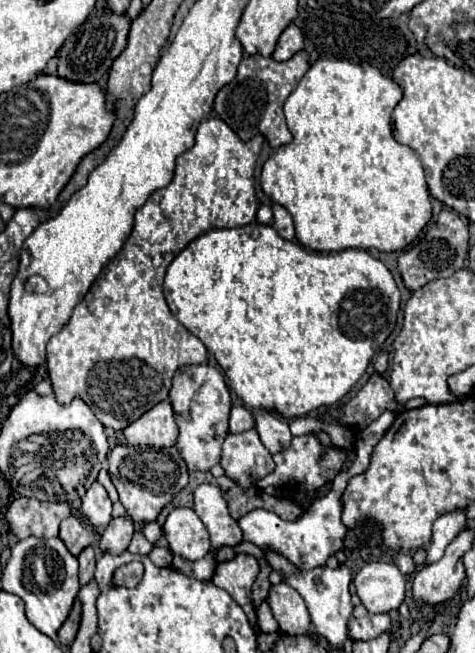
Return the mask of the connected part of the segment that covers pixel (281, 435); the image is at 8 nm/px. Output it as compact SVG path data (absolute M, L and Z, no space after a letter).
M257 413L255 415L255 429L259 431L263 445L271 453L277 453L277 451L291 447L293 435L291 435L287 419L273 415L273 413Z

